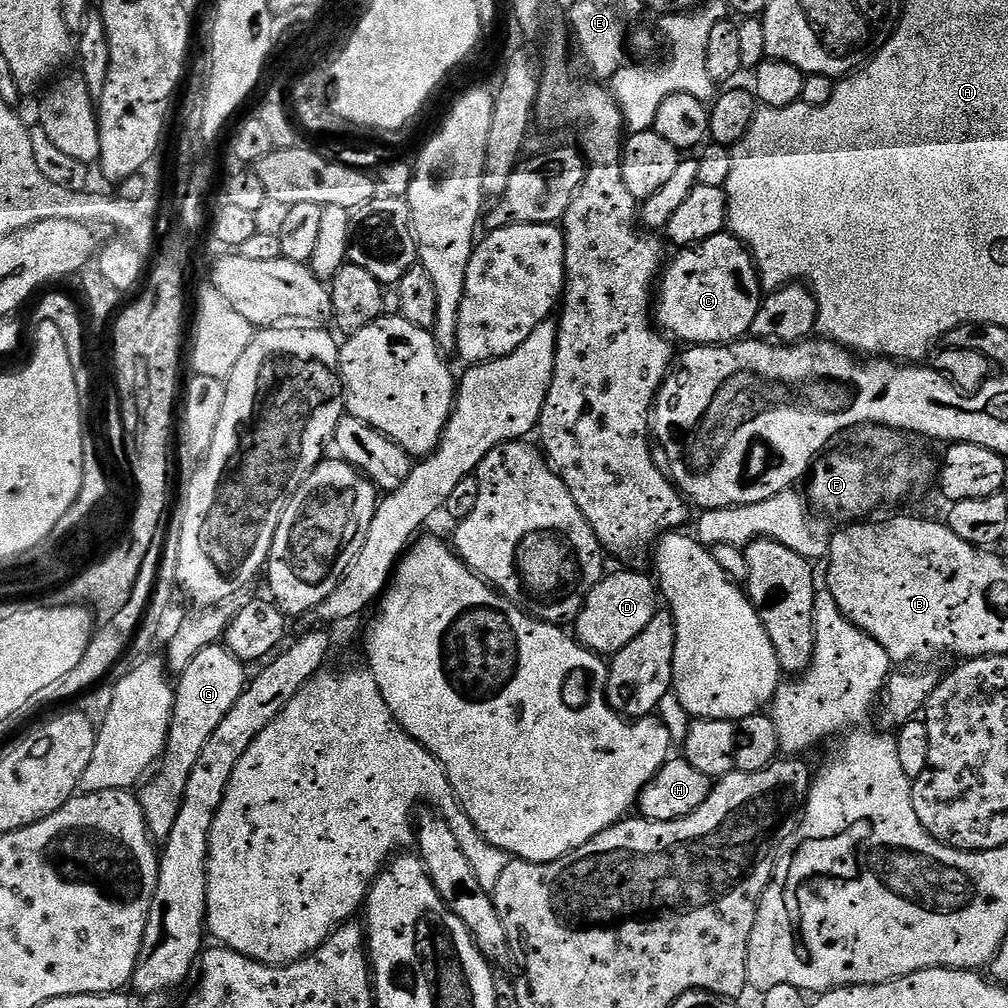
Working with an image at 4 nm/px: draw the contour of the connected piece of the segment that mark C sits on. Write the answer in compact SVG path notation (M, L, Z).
M722 231L691 250L675 254L676 261L663 269L658 280L654 316L659 327L669 337L685 340L688 346L731 344L747 337L762 299L760 273L748 246L737 236Z

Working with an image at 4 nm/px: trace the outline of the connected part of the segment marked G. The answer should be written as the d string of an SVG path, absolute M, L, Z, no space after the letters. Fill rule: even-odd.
M223 643L206 646L206 650L200 651L194 657L194 662L190 662L190 666L179 673L174 684L176 701L164 754L160 757L158 767L147 777L138 792L148 828L157 841L167 840L170 830L174 830L180 801L186 794L186 778L190 778L190 770L194 770L194 762L198 762L198 754L202 754L210 734L218 730L222 718L226 718L234 702L242 698L242 690L249 679L249 669Z

